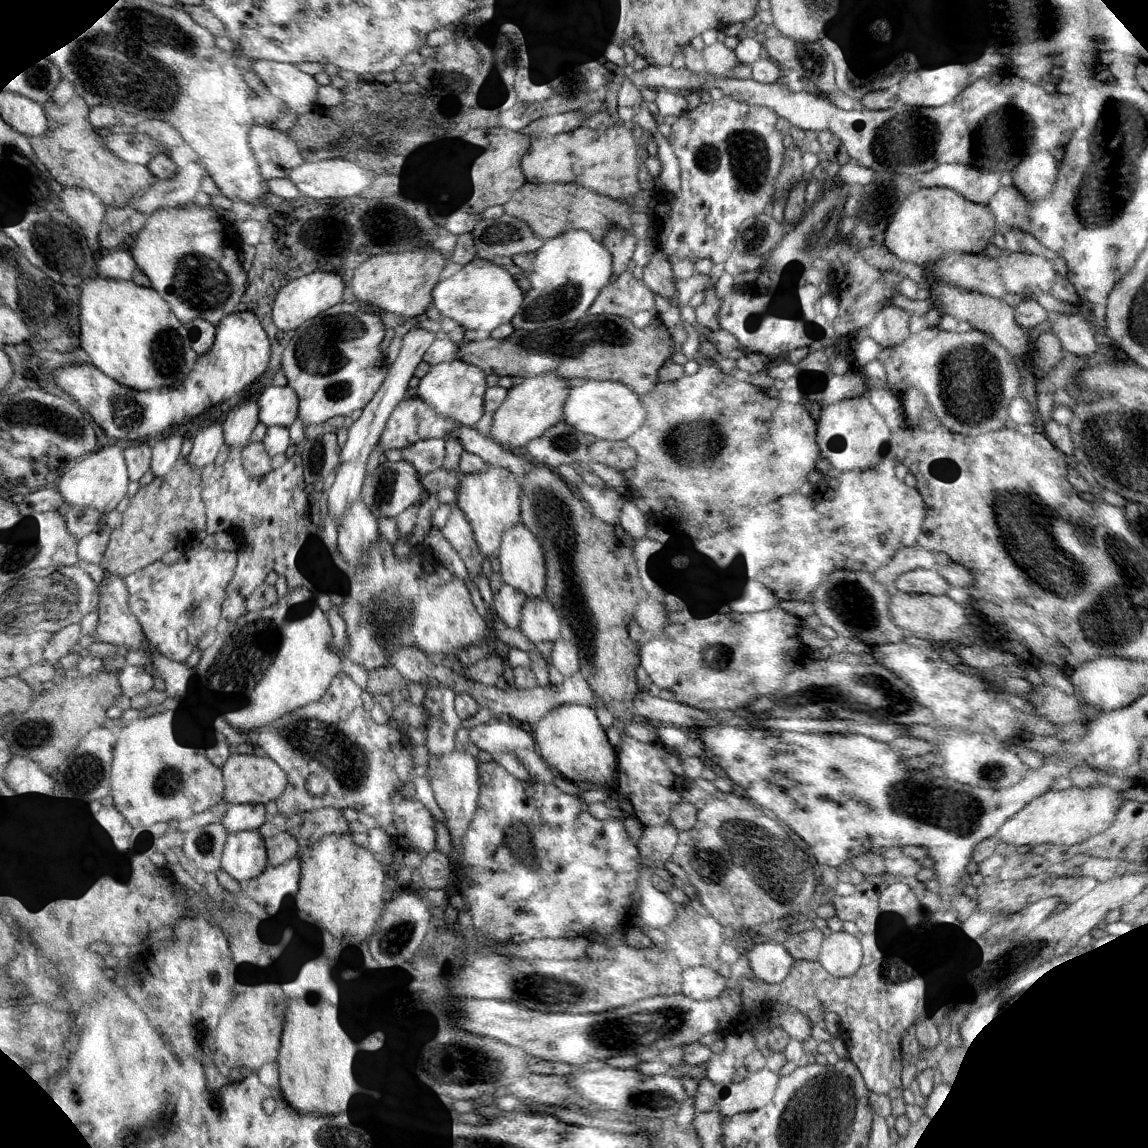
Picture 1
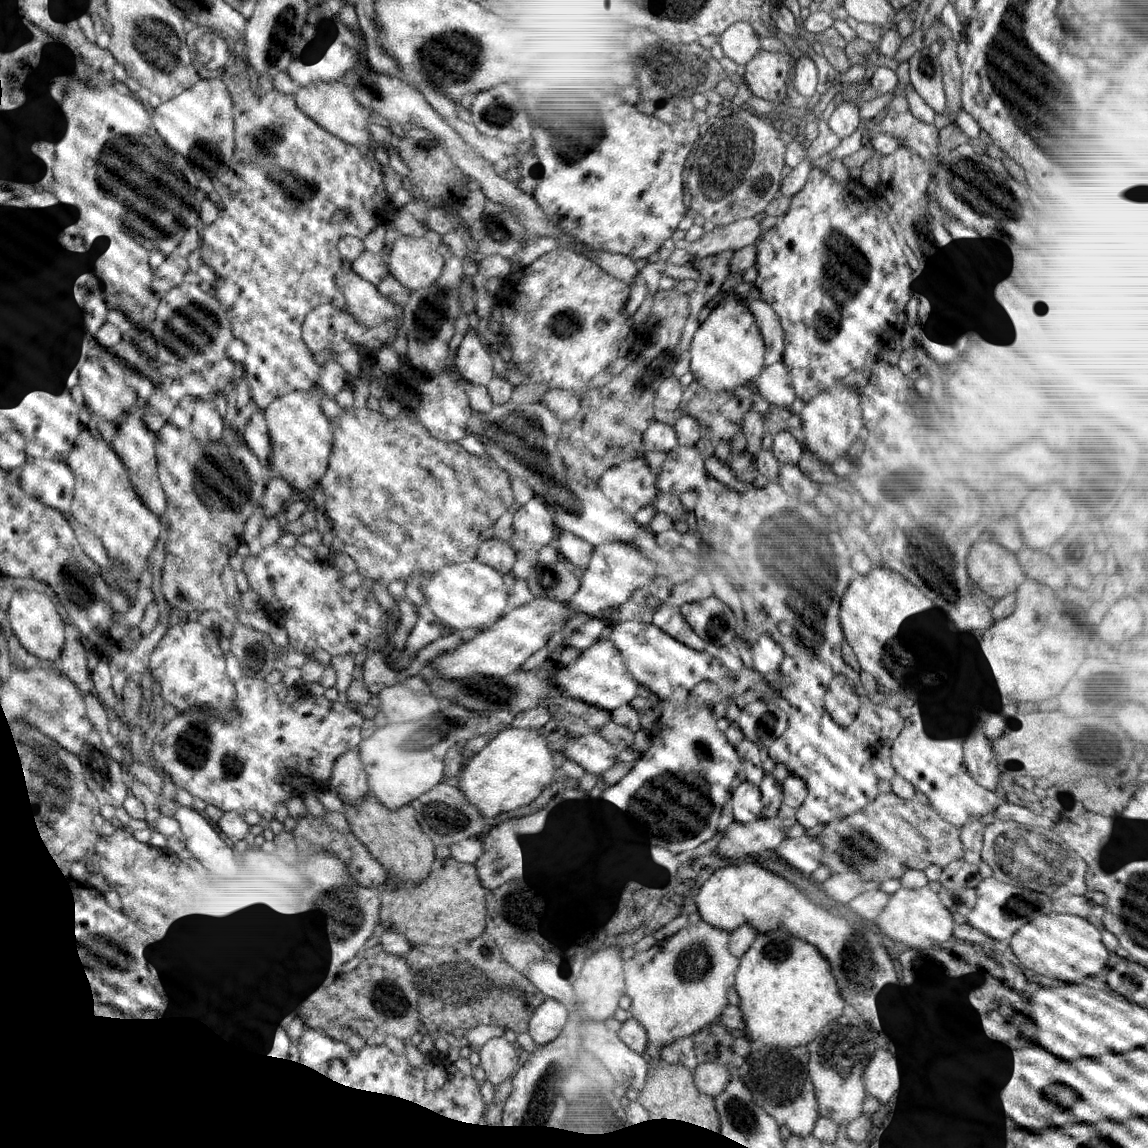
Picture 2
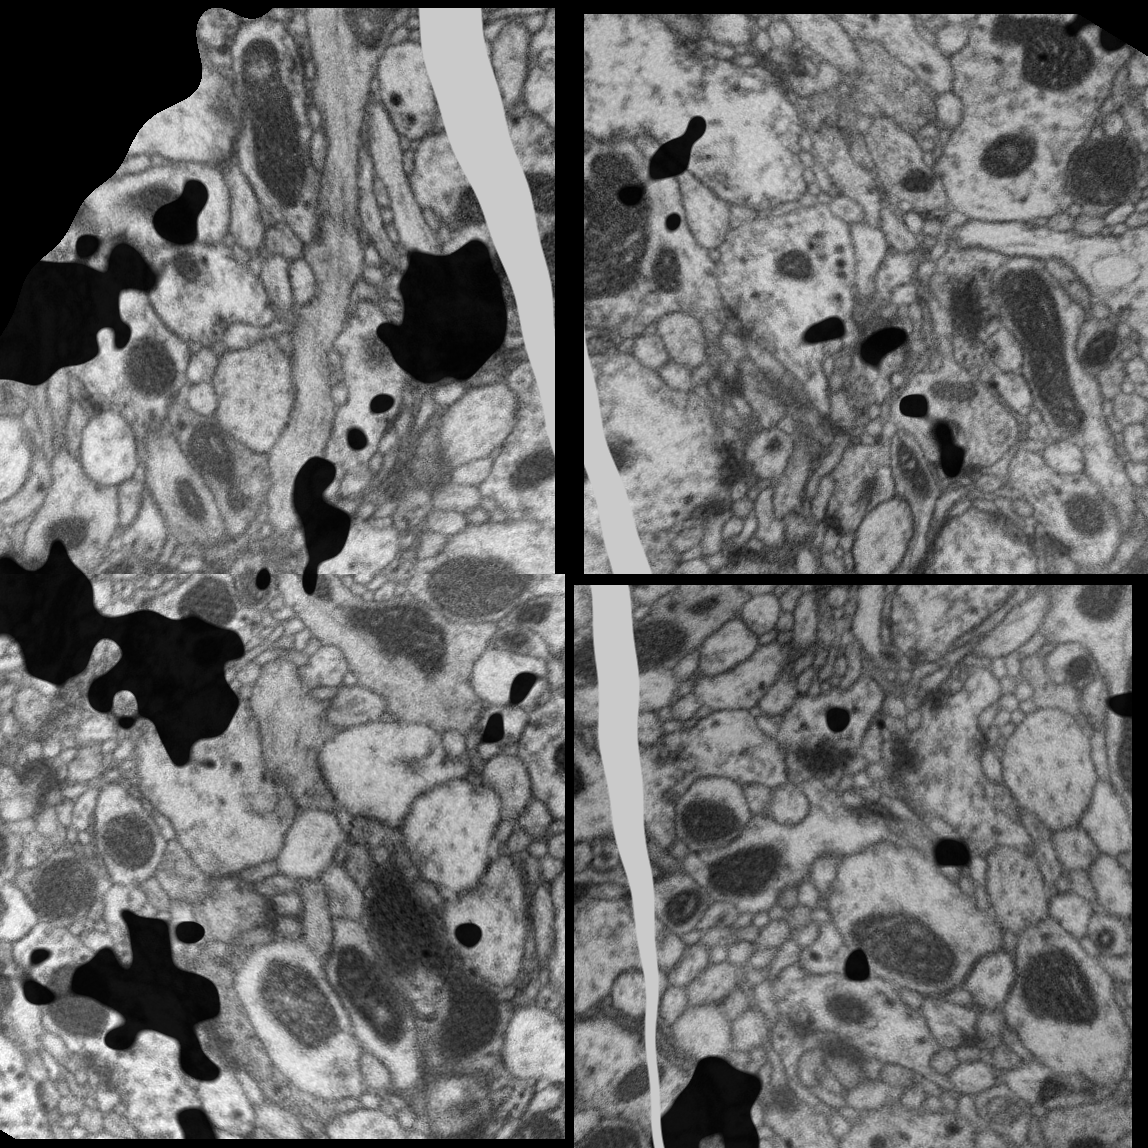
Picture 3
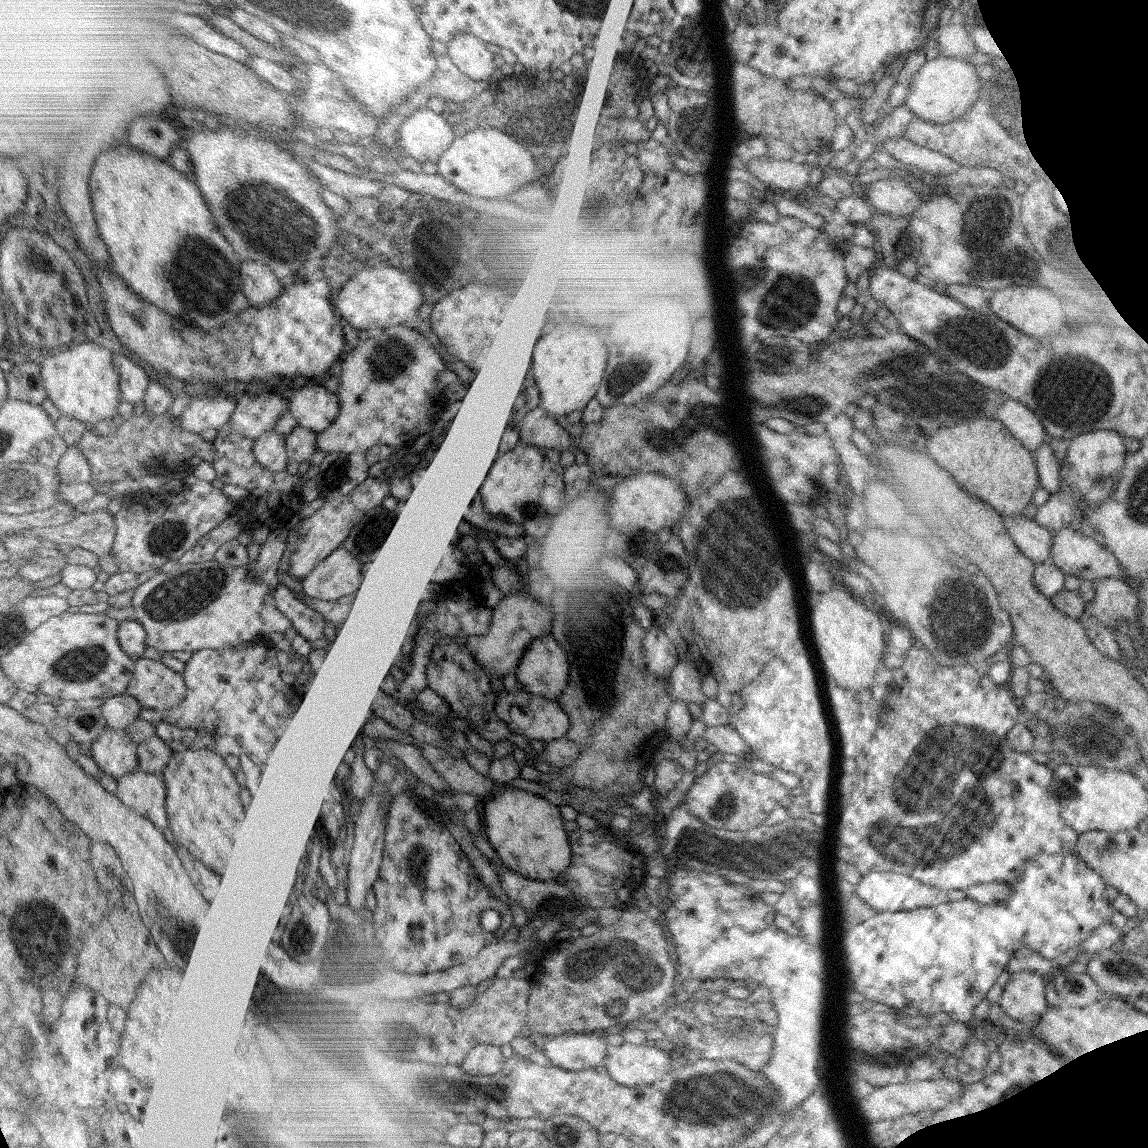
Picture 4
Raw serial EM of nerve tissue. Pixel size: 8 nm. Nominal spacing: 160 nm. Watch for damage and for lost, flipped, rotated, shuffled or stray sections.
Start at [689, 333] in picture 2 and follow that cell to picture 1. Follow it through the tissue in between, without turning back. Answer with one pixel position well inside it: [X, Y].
[649, 774]

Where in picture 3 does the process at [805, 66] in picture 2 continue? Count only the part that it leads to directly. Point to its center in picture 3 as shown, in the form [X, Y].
[1013, 388]

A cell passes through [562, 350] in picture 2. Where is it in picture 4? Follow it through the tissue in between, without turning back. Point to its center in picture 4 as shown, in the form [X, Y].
[730, 798]

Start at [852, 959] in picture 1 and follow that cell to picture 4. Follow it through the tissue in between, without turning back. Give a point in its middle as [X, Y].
[635, 1064]

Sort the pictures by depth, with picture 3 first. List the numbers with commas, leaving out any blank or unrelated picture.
3, 4, 1, 2

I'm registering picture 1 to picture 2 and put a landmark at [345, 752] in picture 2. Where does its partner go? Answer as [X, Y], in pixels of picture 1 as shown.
[629, 238]

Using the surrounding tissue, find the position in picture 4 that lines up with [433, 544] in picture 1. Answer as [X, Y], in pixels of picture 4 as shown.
[457, 615]

